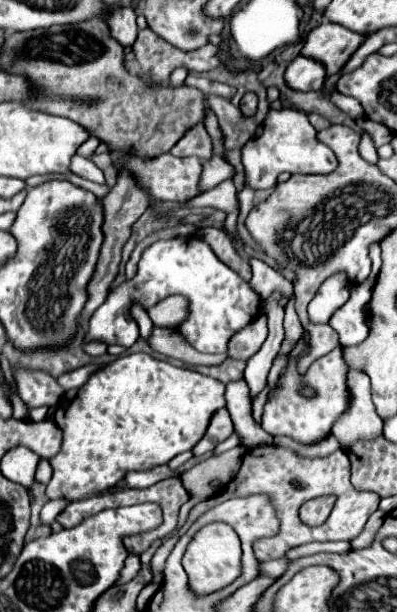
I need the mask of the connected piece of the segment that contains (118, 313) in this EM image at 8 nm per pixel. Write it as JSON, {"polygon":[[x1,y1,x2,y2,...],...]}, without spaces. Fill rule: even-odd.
{"polygon":[[185,235,185,237,175,237,175,239,165,239,165,241,155,241,143,251,143,257,139,259,139,267,143,267,143,273,137,273,133,279,121,283,119,287,111,289,105,303,93,313,89,321,89,333,87,337,93,341,103,341,103,343,117,343,123,347,131,347,139,337,139,327,137,321,131,317,131,305,139,303,145,309,147,305,155,305,163,301,169,295,183,295,189,301,189,317,177,327,181,337,197,351,201,353,227,353,227,343,229,339,241,331,245,325,253,321,253,315,259,317,259,307,261,307,261,297,245,283,235,271,231,271,225,263,217,259,209,243,205,243,199,235]]}

